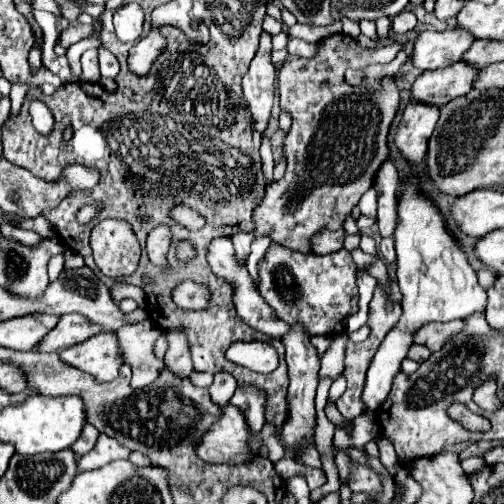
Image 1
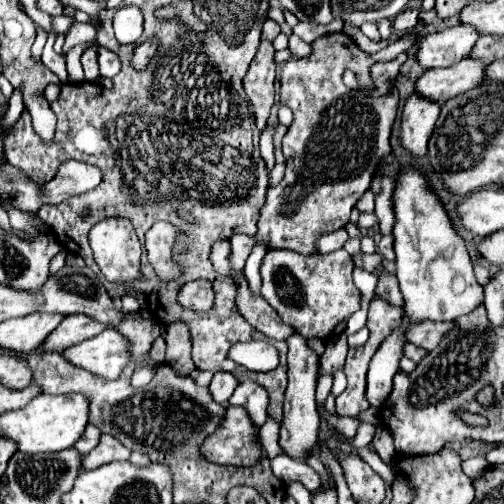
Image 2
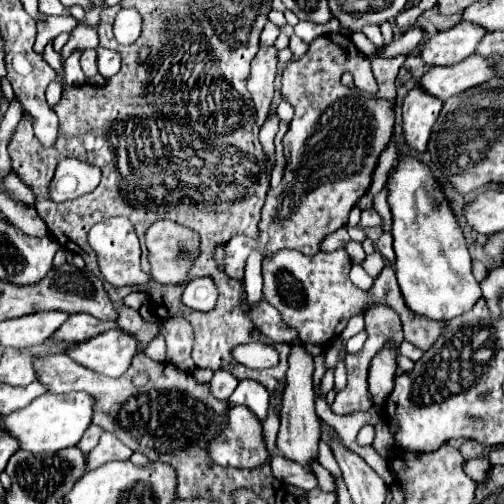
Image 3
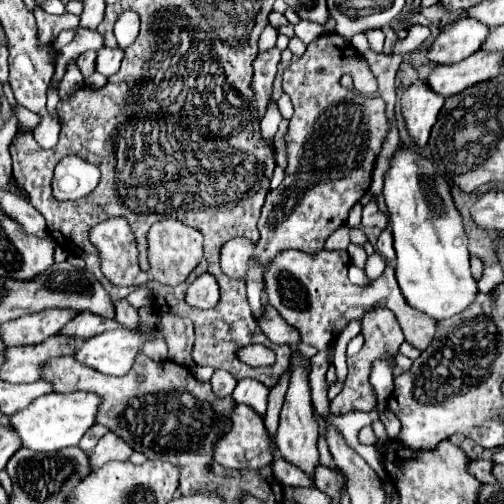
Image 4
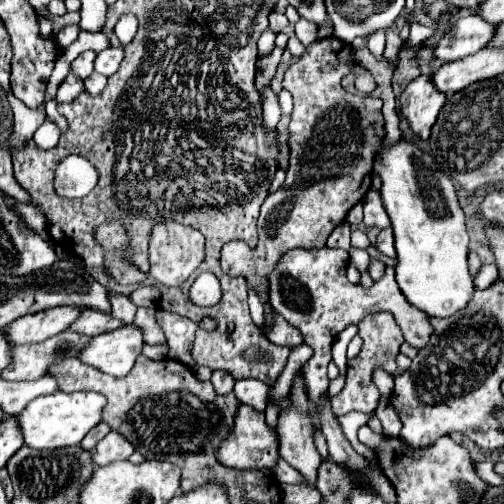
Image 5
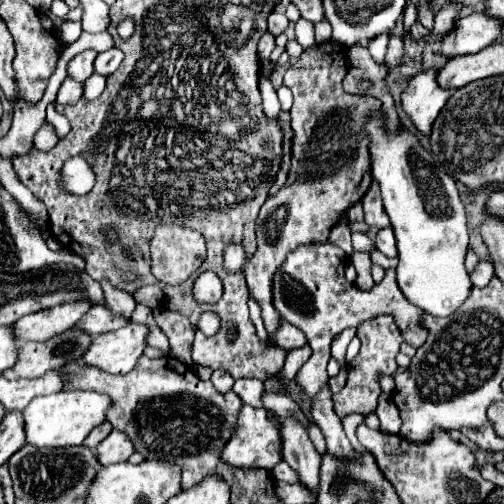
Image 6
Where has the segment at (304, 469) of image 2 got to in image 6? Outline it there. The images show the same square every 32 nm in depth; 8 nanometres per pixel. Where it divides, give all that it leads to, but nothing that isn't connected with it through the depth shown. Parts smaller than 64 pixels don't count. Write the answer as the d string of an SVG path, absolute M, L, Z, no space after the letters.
M280 462L278 466L274 466L274 468L272 468L272 476L274 476L276 480L288 482L288 484L296 484L296 482L298 482L296 472L294 472L286 462Z

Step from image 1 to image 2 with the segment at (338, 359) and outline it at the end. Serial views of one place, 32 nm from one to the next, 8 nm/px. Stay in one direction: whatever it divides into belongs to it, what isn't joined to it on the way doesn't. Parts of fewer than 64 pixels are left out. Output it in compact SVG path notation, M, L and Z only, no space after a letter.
M342 334L340 338L334 338L328 342L326 346L326 352L322 354L322 374L334 374L338 368L344 366L344 360L346 360L346 354L348 354L348 344L346 344L346 336Z

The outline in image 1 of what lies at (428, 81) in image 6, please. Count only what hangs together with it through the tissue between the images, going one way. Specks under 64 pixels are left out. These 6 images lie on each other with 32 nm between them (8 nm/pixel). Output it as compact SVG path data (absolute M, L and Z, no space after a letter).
M414 100L408 102L394 140L398 150L406 160L410 160L410 164L420 164L424 160L428 136L432 136L434 132L438 112L440 108L428 108L428 104L416 104Z

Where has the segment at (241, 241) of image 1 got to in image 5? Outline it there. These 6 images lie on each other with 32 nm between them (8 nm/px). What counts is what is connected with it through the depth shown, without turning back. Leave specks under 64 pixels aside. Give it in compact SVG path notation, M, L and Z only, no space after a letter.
M324 38L308 46L306 52L298 60L294 60L294 64L284 74L284 88L290 90L293 97L292 120L290 120L290 168L286 172L286 182L278 192L270 194L262 204L258 218L256 250L250 250L246 242L228 242L222 250L224 272L230 276L244 276L248 280L248 284L256 290L260 302L264 304L266 324L272 324L276 316L272 306L268 306L268 272L276 268L280 256L284 256L284 252L288 250L302 248L306 244L310 244L310 248L324 246L330 232L346 218L348 210L364 198L364 194L372 184L372 154L374 154L372 150L376 150L376 140L384 134L384 118L380 112L382 100L372 96L348 94L342 88L340 80L356 69L363 69L363 73L371 77L373 91L376 88L373 77L365 68L352 62L352 46L346 46L336 38Z

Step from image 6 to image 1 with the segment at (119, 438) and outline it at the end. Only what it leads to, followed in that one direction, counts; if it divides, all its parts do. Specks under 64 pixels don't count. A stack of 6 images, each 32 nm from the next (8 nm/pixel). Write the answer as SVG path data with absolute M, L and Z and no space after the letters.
M100 434L96 446L88 454L84 454L78 460L78 464L80 464L80 472L84 472L84 470L94 470L104 464L110 464L114 460L124 460L128 456L130 456L128 448L124 448L122 444L116 444L116 440L112 440L110 436Z

